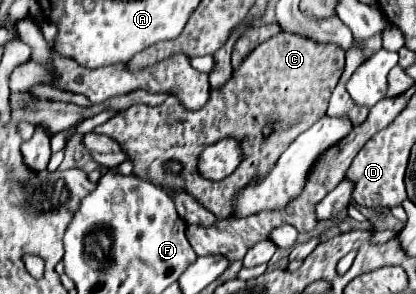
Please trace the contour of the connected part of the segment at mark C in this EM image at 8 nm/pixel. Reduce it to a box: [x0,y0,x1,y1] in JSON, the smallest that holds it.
[82,32,344,226]

